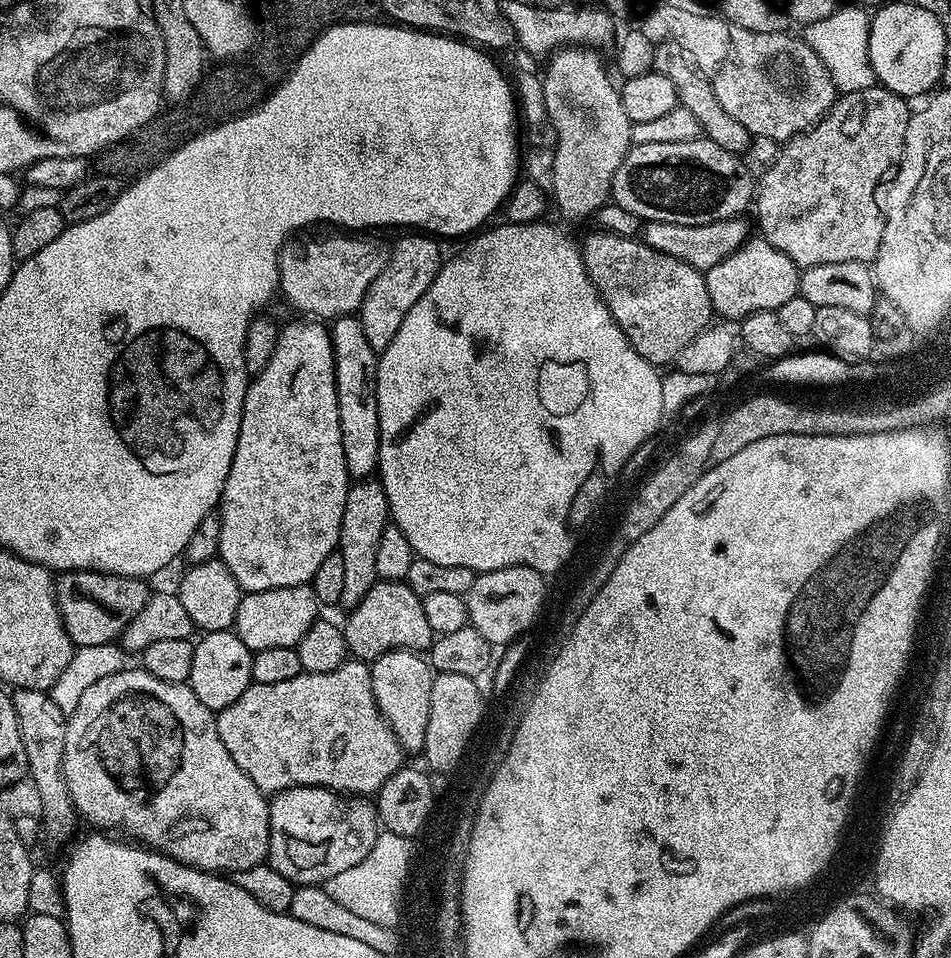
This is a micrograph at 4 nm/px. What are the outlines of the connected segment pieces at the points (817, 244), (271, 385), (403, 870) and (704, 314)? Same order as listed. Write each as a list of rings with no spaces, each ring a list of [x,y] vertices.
[[[875,86],[866,90],[858,90],[856,93],[846,93],[837,99],[828,114],[824,116],[813,128],[806,132],[800,132],[783,145],[784,148],[776,156],[776,161],[764,172],[764,177],[759,177],[758,187],[754,192],[754,212],[756,208],[756,224],[760,227],[759,235],[770,246],[782,250],[786,258],[796,263],[797,268],[803,270],[810,266],[826,266],[830,262],[862,262],[868,264],[875,261],[878,254],[878,246],[882,246],[882,230],[884,229],[884,214],[882,204],[876,201],[876,187],[884,175],[887,177],[899,165],[904,147],[906,146],[906,126],[910,122],[913,109],[908,108],[909,101],[905,97],[894,94],[883,86]]]
[[[296,318],[293,324],[279,329],[272,356],[261,372],[251,377],[246,398],[242,406],[242,422],[238,430],[238,442],[234,446],[234,462],[230,466],[230,474],[226,478],[226,486],[220,495],[218,515],[220,518],[220,550],[218,559],[234,574],[241,593],[261,592],[262,590],[278,590],[286,586],[302,586],[311,584],[314,574],[318,574],[318,566],[332,552],[337,551],[342,526],[342,510],[346,510],[346,494],[350,487],[350,477],[346,470],[346,454],[342,454],[342,430],[338,422],[338,394],[334,382],[334,350],[332,334],[323,323],[313,322],[308,318]]]
[[[381,831],[376,837],[374,846],[370,846],[370,854],[350,866],[350,870],[342,870],[342,874],[334,874],[325,882],[323,888],[334,902],[369,922],[378,922],[378,926],[391,928],[391,923],[396,920],[396,901],[399,900],[400,883],[406,873],[413,871],[412,864],[413,841],[407,836],[399,836],[393,832]]]
[[[592,230],[580,248],[580,256],[588,271],[590,282],[603,298],[605,306],[610,310],[614,322],[626,334],[630,346],[638,350],[638,354],[653,366],[671,365],[676,355],[691,342],[702,329],[713,323],[714,313],[710,294],[706,290],[704,273],[694,266],[686,266],[686,262],[678,262],[678,258],[670,258],[670,254],[658,254],[650,246],[639,239],[631,240],[618,234]]]

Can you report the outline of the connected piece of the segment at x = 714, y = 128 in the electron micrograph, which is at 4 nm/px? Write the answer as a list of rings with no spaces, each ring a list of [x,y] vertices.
[[[664,38],[664,41],[661,39],[657,43],[654,50],[654,69],[666,74],[666,78],[674,82],[679,107],[690,110],[690,114],[698,118],[701,133],[710,142],[714,142],[714,146],[722,146],[722,150],[727,152],[744,154],[744,151],[754,144],[753,136],[748,133],[746,126],[742,126],[742,122],[738,122],[731,114],[726,114],[726,109],[718,102],[714,94],[714,86],[710,86],[709,77],[704,72],[700,73],[692,63],[694,63],[693,57],[687,56],[682,46],[678,46],[678,42]]]

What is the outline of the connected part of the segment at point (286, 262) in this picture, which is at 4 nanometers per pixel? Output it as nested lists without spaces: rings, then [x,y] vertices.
[[[336,234],[340,236],[328,236],[325,240],[300,240],[289,239],[280,252],[280,286],[279,291],[294,307],[297,313],[308,318],[335,318],[338,316],[351,316],[359,309],[360,304],[366,298],[366,290],[382,274],[382,270],[388,265],[390,255],[389,245],[375,244],[372,240],[363,240],[360,234]]]

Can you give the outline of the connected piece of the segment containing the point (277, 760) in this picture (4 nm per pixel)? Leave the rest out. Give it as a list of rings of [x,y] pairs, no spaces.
[[[345,660],[338,670],[326,674],[301,672],[298,678],[271,686],[252,684],[235,702],[215,713],[218,738],[230,750],[230,758],[242,766],[246,778],[265,794],[291,788],[328,788],[352,798],[372,798],[386,780],[405,763],[404,747],[380,713],[372,689],[372,670],[365,661]]]

